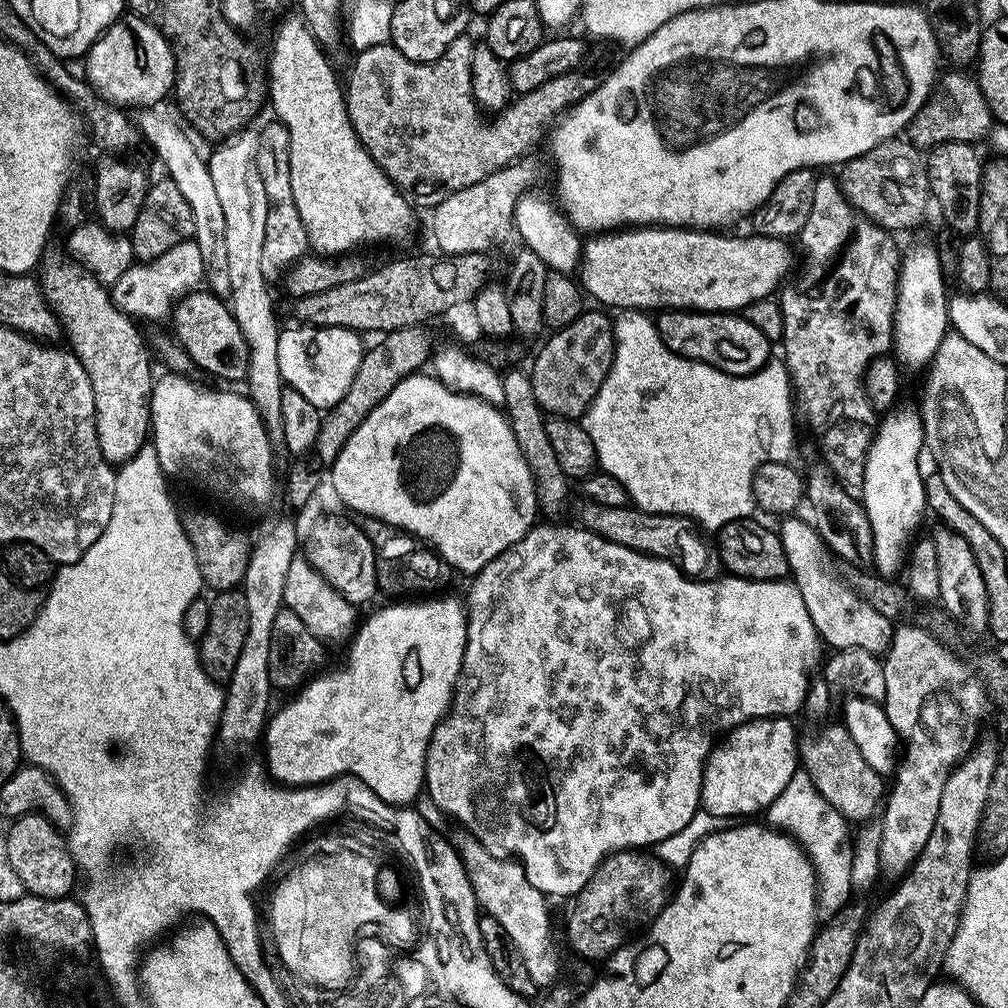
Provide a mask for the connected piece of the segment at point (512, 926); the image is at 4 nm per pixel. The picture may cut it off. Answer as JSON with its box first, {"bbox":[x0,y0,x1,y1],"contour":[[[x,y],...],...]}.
{"bbox":[458,834,560,990],"contour":[[[471,834],[461,835],[458,851],[468,870],[469,880],[476,891],[477,902],[489,916],[493,916],[510,934],[510,942],[514,942],[514,950],[522,954],[522,966],[526,966],[530,978],[534,978],[537,989],[548,990],[557,983],[560,976],[560,960],[552,949],[552,912],[548,909],[549,897],[543,896],[534,886],[530,886],[530,878],[526,878],[524,867],[516,860],[500,860],[483,844],[476,841]]]}

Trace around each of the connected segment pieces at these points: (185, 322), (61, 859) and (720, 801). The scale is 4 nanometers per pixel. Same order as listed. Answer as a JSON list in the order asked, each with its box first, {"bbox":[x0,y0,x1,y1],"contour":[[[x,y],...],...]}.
[{"bbox":[175,290,252,386],"contour":[[[208,290],[190,292],[176,305],[175,320],[175,339],[197,369],[202,368],[220,380],[229,380],[232,386],[239,380],[247,381],[248,363],[252,361],[250,346],[246,346],[246,334],[242,334],[242,326],[238,326],[231,307],[221,297]]]},{"bbox":[6,814,78,900],"contour":[[[33,814],[22,816],[15,821],[12,829],[6,832],[10,850],[10,866],[22,878],[25,889],[33,897],[42,900],[63,900],[73,895],[78,869],[72,851],[68,849],[65,833],[55,828],[49,817]]]},{"bbox":[700,718,801,820],"contour":[[[788,718],[775,720],[752,720],[740,728],[727,733],[712,750],[712,756],[708,765],[704,767],[704,785],[702,786],[702,798],[700,799],[703,811],[717,816],[720,820],[728,820],[731,816],[748,816],[744,818],[756,818],[756,815],[767,813],[768,808],[778,798],[782,798],[782,790],[790,786],[790,782],[801,771],[800,758],[801,737],[796,737],[796,728],[793,721]]]}]

